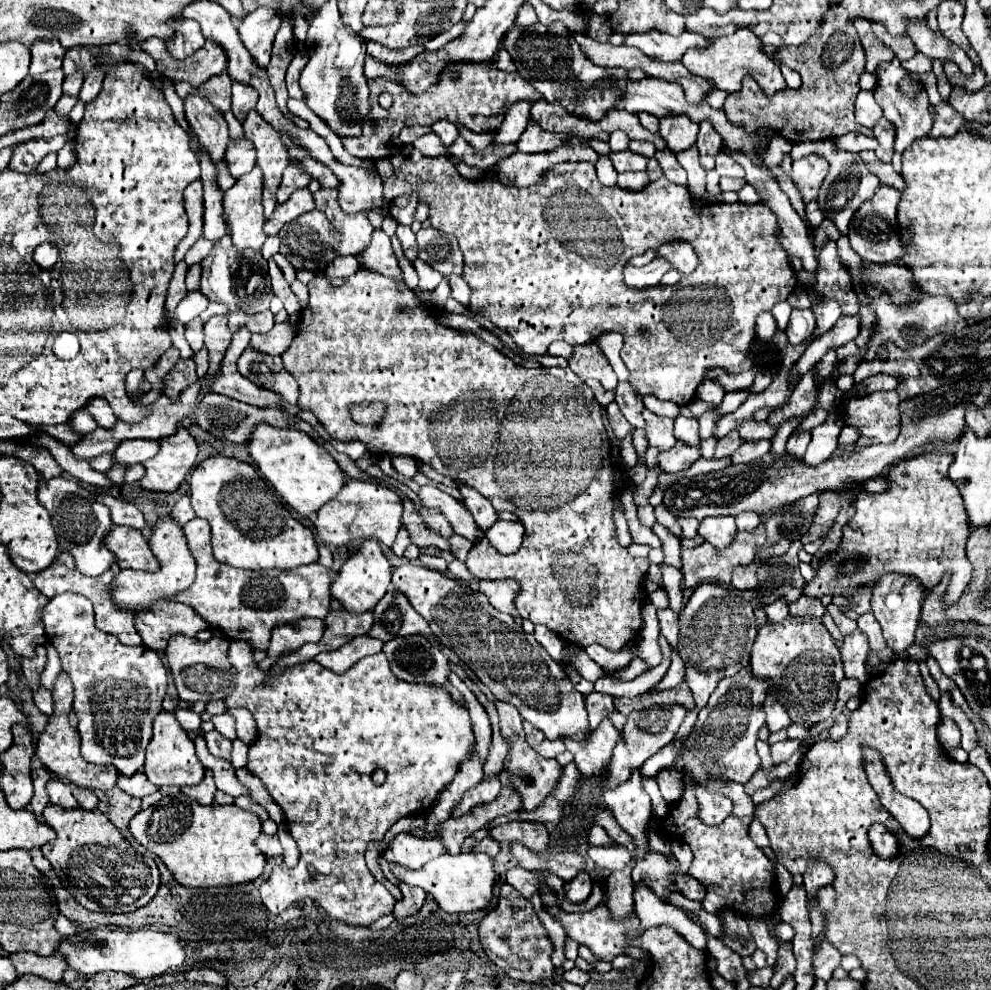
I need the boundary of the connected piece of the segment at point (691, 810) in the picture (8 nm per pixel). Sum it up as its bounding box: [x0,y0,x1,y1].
[661,781,779,917]

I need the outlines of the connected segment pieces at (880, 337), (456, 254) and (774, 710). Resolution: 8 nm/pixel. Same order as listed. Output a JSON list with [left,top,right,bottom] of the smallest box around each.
[[869,295,973,351],[417,227,463,277],[765,693,791,733]]

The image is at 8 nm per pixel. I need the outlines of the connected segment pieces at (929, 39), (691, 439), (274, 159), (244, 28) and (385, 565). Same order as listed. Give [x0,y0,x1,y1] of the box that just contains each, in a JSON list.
[[907,21,973,77],[675,417,701,445],[243,111,289,219],[239,7,281,65],[331,539,391,613]]

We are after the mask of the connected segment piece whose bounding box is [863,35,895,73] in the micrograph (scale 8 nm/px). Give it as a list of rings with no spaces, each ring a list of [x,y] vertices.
[[[865,37],[863,39],[863,49],[865,49],[865,55],[867,55],[867,71],[869,73],[875,73],[875,69],[883,63],[883,61],[891,61],[895,55],[893,51],[885,51],[885,45],[875,37]]]

